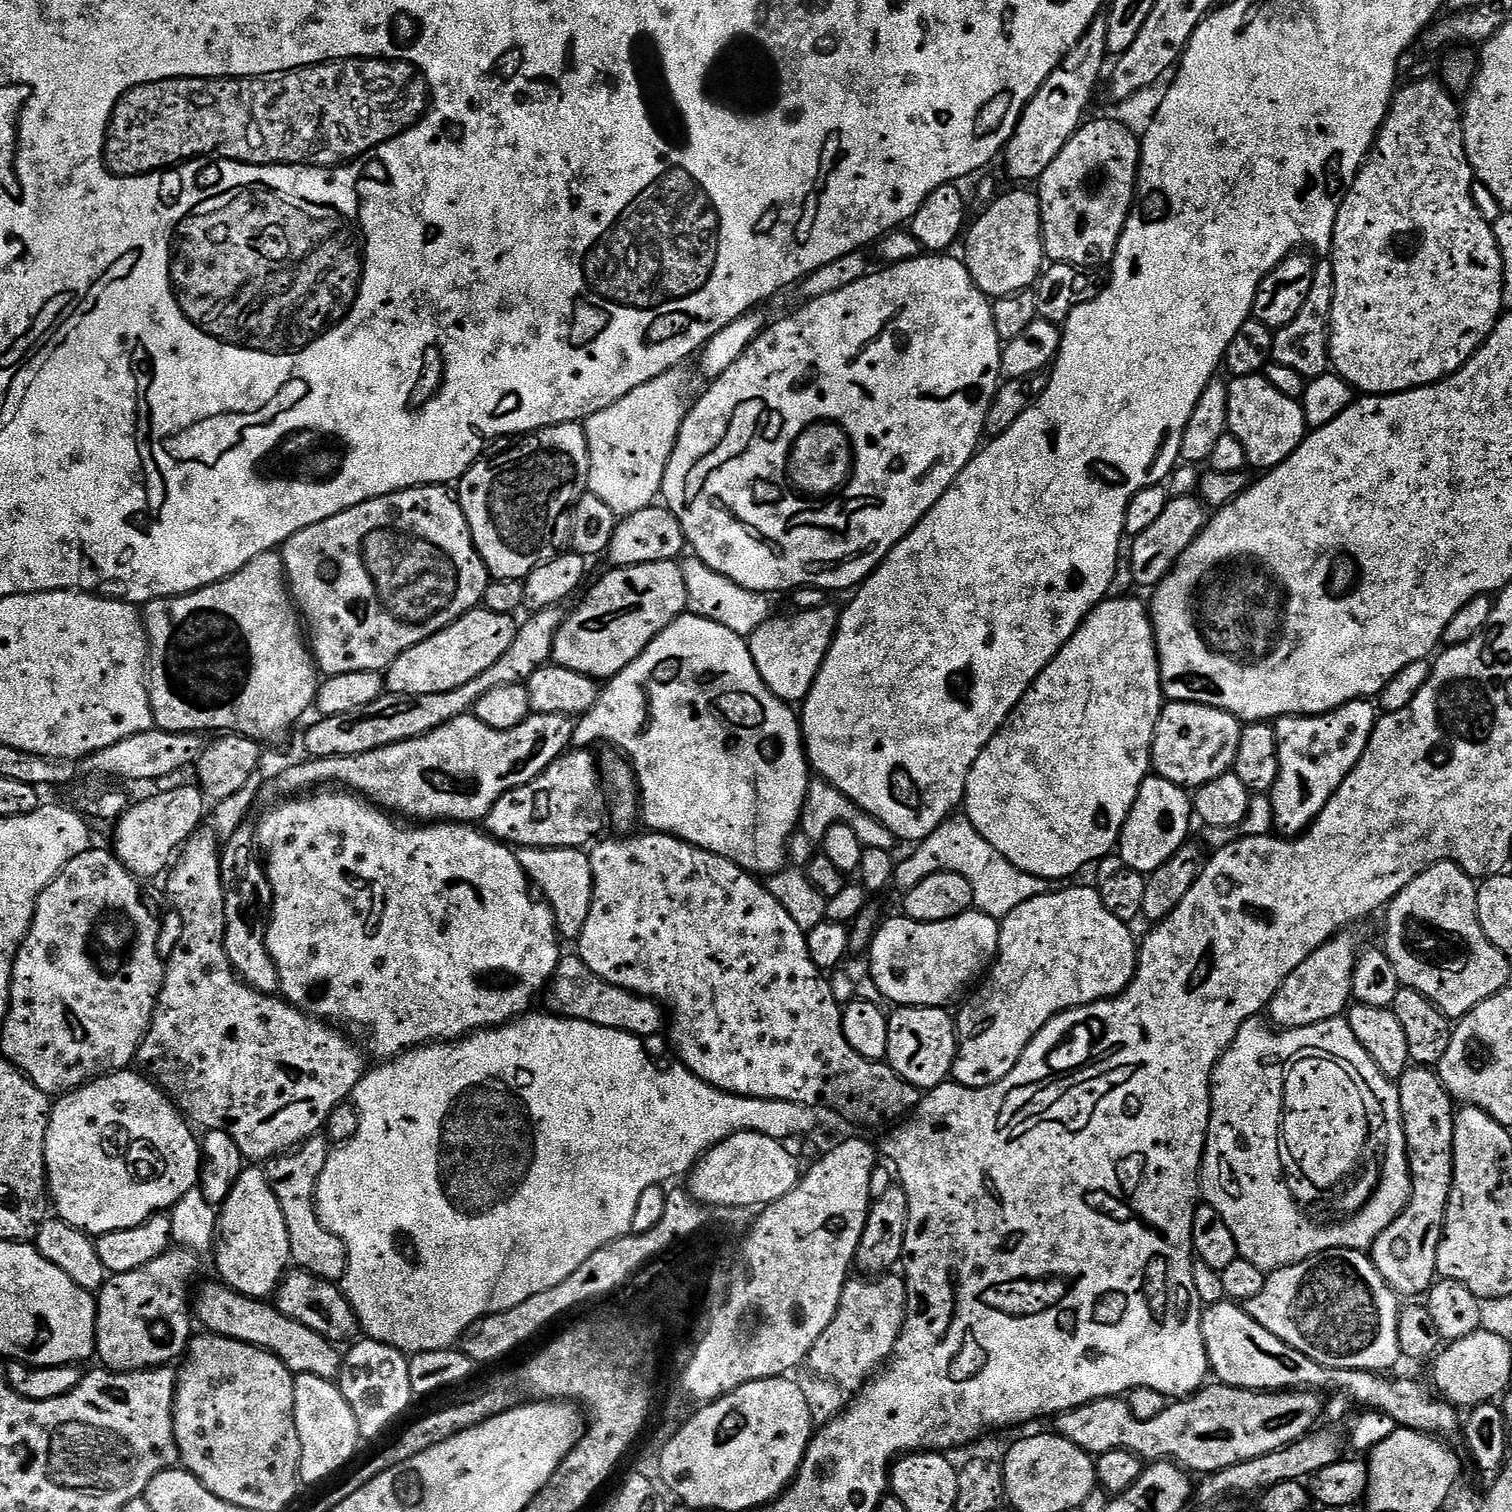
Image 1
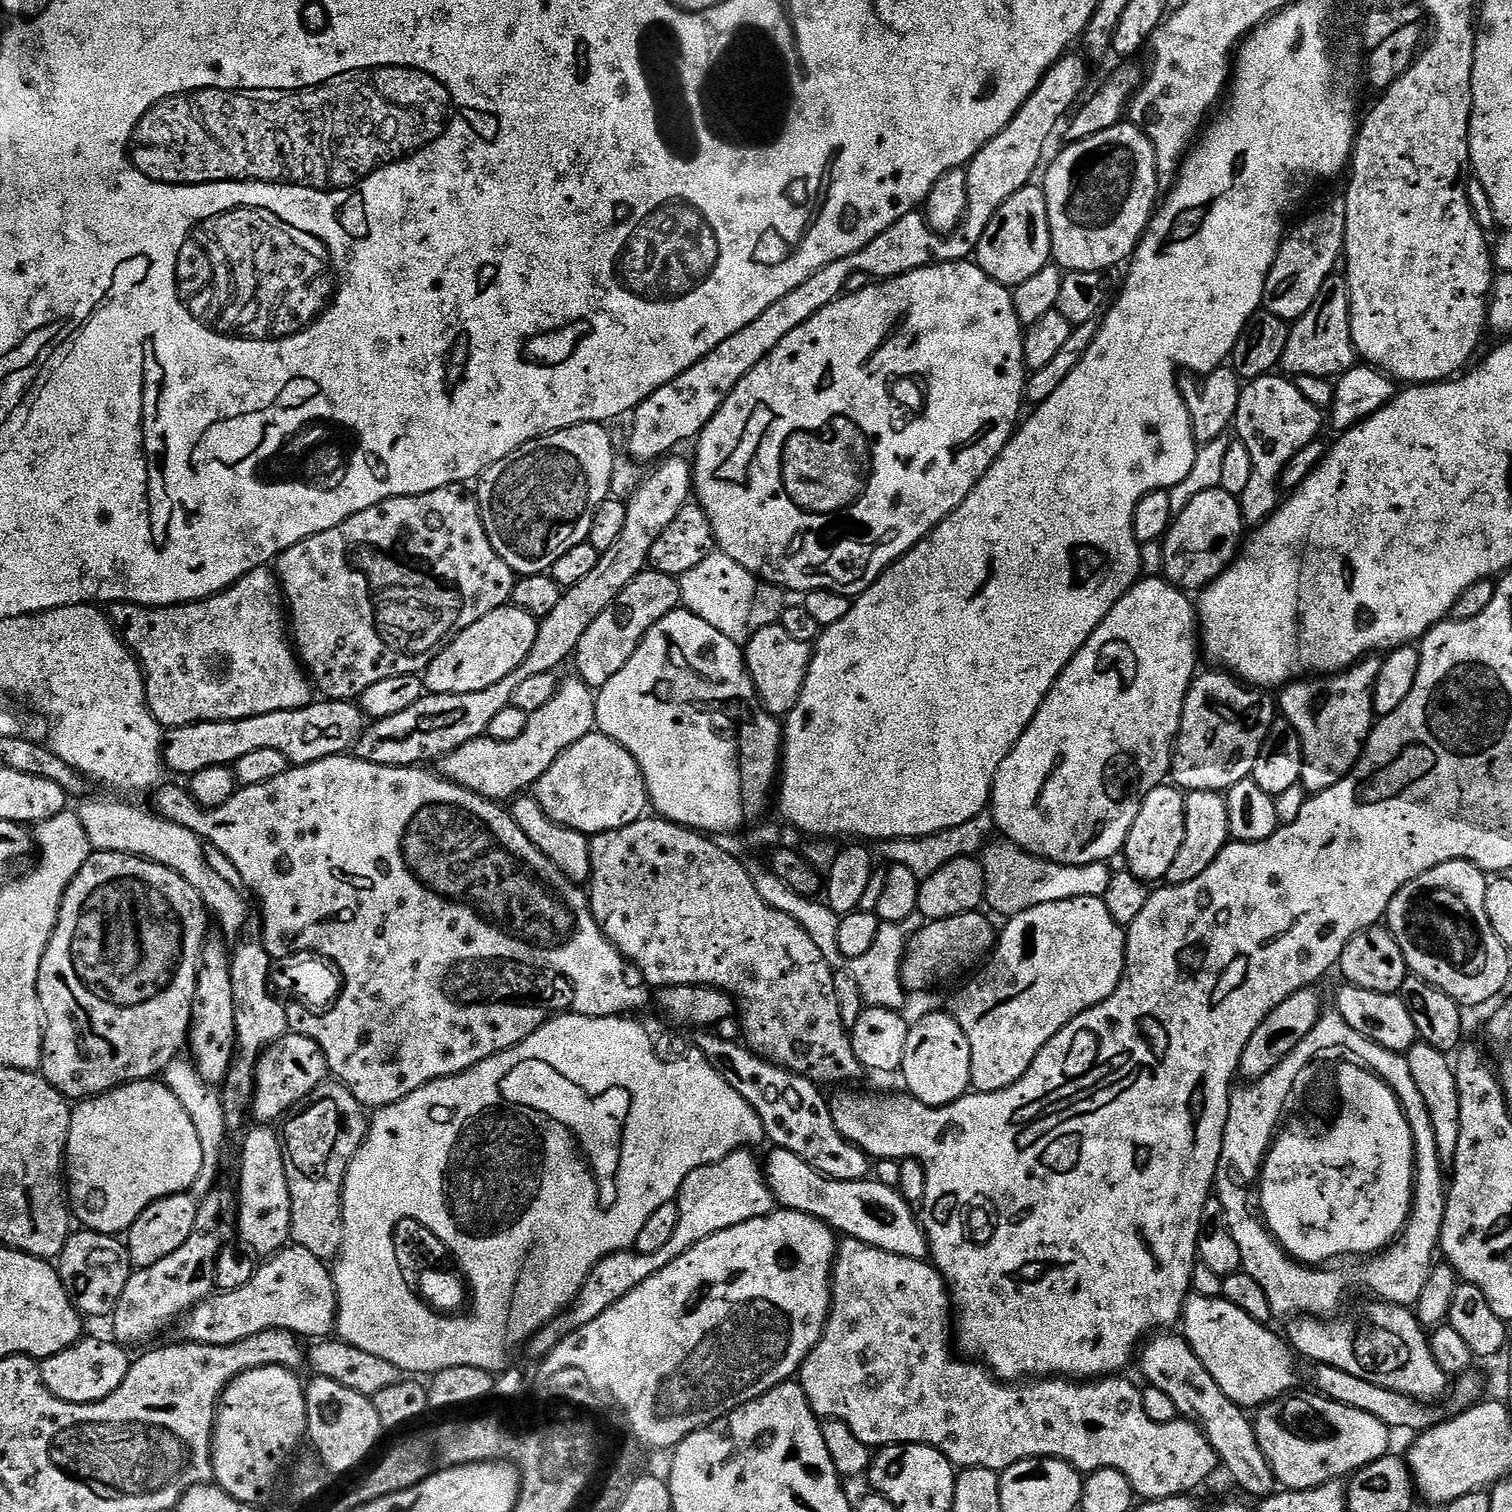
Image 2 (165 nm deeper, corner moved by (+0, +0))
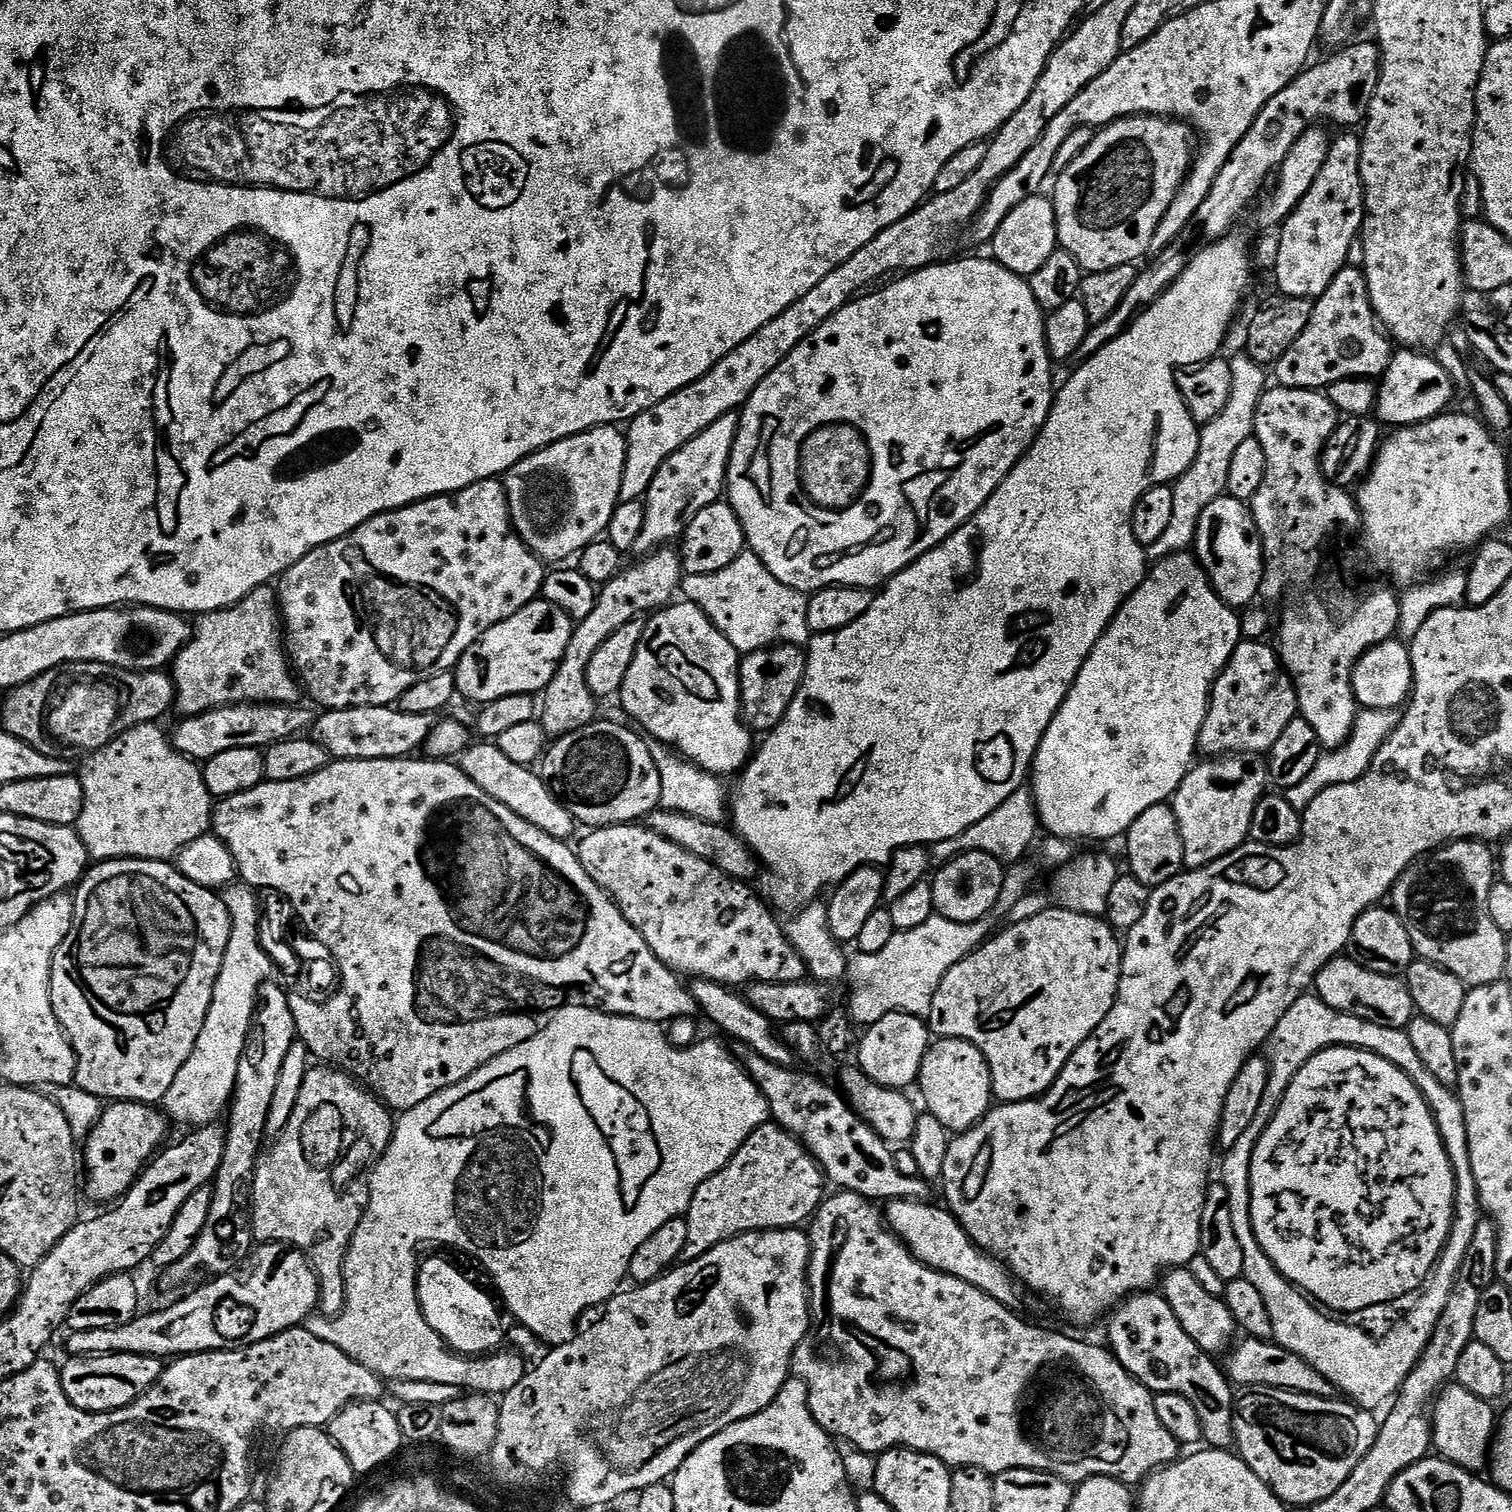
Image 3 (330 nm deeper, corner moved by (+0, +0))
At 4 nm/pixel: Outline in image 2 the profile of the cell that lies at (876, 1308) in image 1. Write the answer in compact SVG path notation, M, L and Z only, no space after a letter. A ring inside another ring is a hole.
M841 1239L836 1253L836 1263L832 1266L832 1303L828 1309L828 1322L824 1326L824 1333L820 1335L819 1342L800 1366L798 1383L804 1388L808 1405L812 1407L817 1417L827 1418L829 1421L840 1420L850 1428L859 1442L868 1445L872 1450L879 1450L889 1444L925 1444L931 1448L937 1448L953 1466L985 1468L999 1473L1023 1460L1041 1460L1042 1458L1064 1460L1081 1474L1109 1468L1126 1474L1133 1493L1141 1501L1161 1500L1171 1496L1195 1493L1195 1488L1199 1484L1206 1483L1215 1474L1216 1468L1218 1472L1218 1457L1214 1446L1210 1446L1206 1434L1199 1426L1183 1418L1177 1418L1174 1422L1165 1424L1150 1422L1150 1414L1146 1414L1144 1409L1143 1391L1139 1387L1136 1389L1130 1381L1120 1380L1124 1378L1092 1378L1087 1382L1073 1382L1068 1378L1036 1378L1031 1382L1005 1382L993 1376L987 1367L979 1363L969 1362L967 1359L955 1360L952 1357L953 1341L950 1339L950 1333L953 1328L954 1305L950 1289L944 1283L940 1271L931 1263L905 1256L895 1256L857 1240Z

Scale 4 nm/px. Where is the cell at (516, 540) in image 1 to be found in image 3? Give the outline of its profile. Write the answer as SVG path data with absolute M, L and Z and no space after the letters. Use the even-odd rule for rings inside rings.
M616 426L591 428L565 440L554 442L526 458L522 458L505 472L502 483L508 495L508 509L512 515L512 526L520 535L521 542L545 562L568 562L584 551L601 534L607 533L608 523L620 503L620 487L626 466L628 441L625 433Z

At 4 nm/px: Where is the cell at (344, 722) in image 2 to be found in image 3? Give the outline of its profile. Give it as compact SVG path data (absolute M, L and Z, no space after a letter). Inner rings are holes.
M362 707L362 708L334 708L324 710L315 717L310 729L311 739L318 742L328 751L329 757L338 760L391 760L403 759L413 755L416 748L420 749L427 743L429 734L436 728L440 721L437 713L430 714L406 714L399 708L386 707Z

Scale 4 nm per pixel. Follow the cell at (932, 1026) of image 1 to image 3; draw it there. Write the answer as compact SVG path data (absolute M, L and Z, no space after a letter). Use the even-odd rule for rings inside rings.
M940 1038L924 1056L918 1089L924 1095L927 1115L938 1118L949 1133L969 1132L994 1107L992 1071L978 1046L969 1040Z

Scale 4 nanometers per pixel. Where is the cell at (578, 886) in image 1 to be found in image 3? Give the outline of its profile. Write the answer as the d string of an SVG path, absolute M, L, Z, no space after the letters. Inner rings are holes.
M473 743L460 753L458 767L479 788L486 790L486 794L490 794L502 806L514 810L518 818L538 826L556 840L571 841L571 836L575 834L576 828L578 829L578 821L572 817L563 800L552 791L543 775L536 773L535 776L531 767L518 762L510 762L510 758L506 758L506 754L502 754L502 750L497 748L495 743L480 743L484 744Z

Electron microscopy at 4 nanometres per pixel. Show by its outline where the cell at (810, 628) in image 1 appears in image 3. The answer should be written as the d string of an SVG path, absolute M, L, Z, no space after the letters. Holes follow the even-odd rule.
M778 644L775 648L747 653L741 659L740 710L742 719L749 729L767 734L779 726L790 702L794 702L798 694L807 665L805 649L794 644Z

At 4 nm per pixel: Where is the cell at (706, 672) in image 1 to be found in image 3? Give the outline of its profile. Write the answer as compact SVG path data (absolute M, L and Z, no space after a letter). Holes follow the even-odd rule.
M673 602L659 609L645 623L642 642L618 693L619 707L633 721L637 720L648 736L658 738L668 747L676 749L679 755L702 770L728 778L731 772L739 773L754 752L753 733L744 723L740 710L741 659L741 653L712 625L699 606Z

